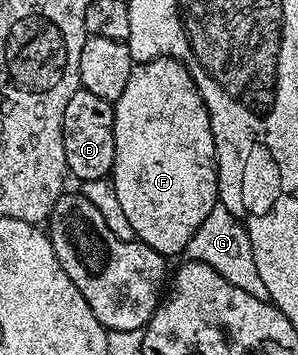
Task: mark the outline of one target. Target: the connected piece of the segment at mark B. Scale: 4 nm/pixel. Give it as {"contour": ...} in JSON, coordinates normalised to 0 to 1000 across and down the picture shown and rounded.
{"contour":[[[279,251],[255,256],[221,293],[221,318],[208,318],[208,408],[221,420],[221,465],[232,485],[258,493],[268,510],[346,504],[372,496],[383,465],[383,301],[342,273]]]}

